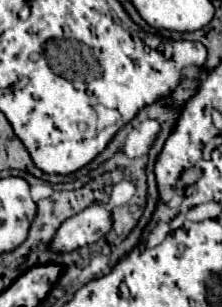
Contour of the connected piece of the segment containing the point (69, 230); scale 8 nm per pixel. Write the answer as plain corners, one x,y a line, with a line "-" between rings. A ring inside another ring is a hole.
93,204
83,212
75,214
73,218
67,218
59,226
55,238
49,244
49,250
57,254
73,252
77,248
97,242
101,236
109,232
109,228
111,228
111,212
105,210
103,204

